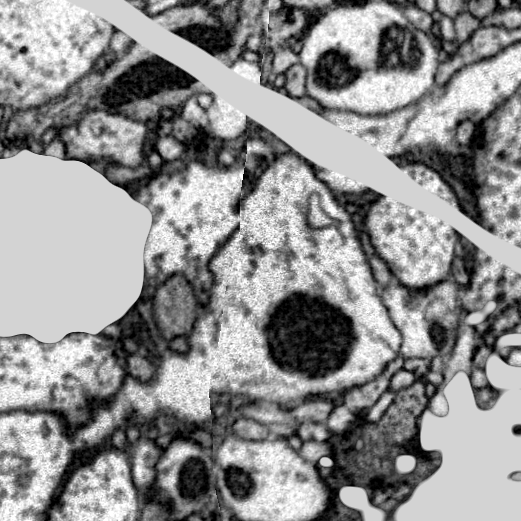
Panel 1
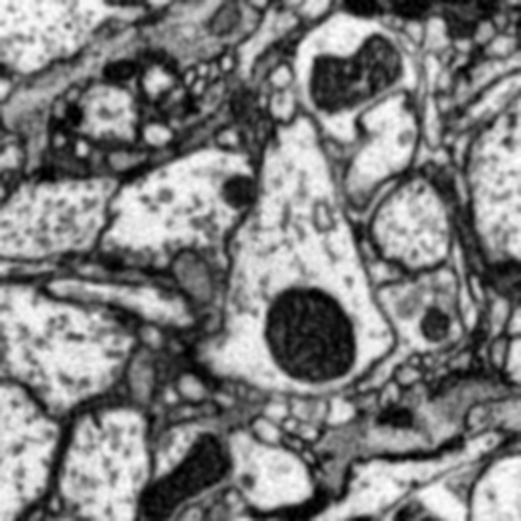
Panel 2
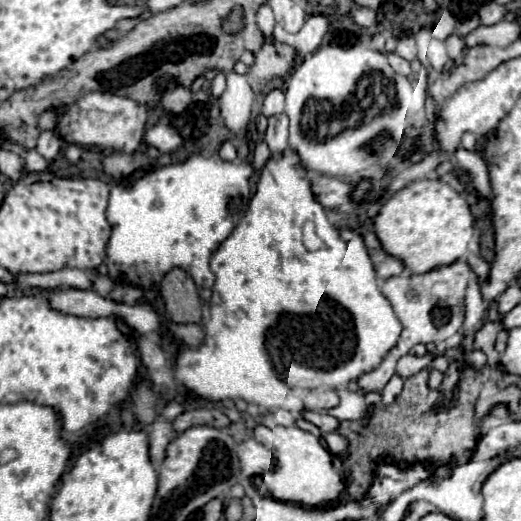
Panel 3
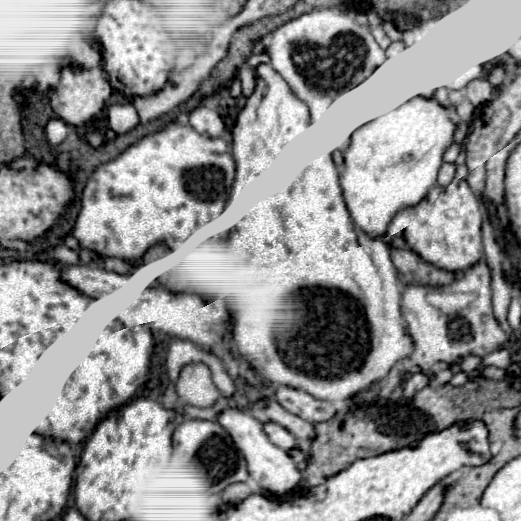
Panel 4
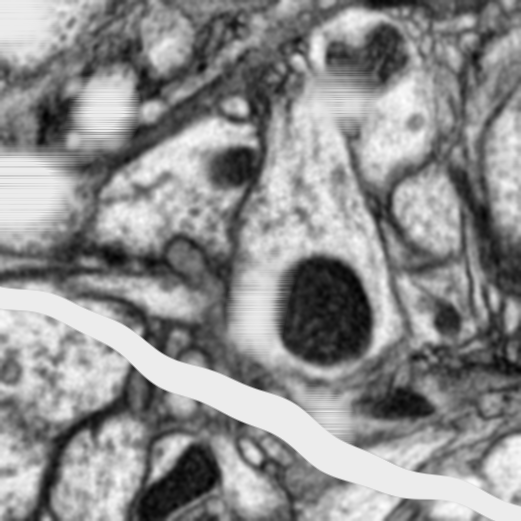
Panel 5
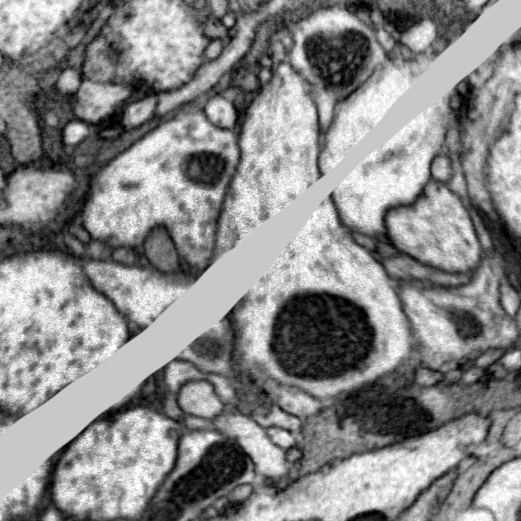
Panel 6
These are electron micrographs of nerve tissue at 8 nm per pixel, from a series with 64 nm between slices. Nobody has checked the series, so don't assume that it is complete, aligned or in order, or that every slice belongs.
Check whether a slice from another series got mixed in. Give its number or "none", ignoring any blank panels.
none

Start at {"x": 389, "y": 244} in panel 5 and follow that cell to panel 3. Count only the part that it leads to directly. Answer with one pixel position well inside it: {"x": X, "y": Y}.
{"x": 389, "y": 268}

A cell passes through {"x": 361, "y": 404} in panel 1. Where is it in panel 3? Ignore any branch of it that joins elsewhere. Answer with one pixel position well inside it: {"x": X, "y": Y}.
{"x": 428, "y": 318}

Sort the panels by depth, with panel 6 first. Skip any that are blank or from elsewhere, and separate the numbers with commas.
6, 4, 5, 2, 3, 1

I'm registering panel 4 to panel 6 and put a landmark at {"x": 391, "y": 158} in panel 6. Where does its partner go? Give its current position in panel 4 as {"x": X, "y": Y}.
{"x": 401, "y": 162}

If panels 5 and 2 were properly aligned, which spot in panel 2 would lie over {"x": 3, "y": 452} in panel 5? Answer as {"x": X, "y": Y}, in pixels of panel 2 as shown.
{"x": 6, "y": 431}

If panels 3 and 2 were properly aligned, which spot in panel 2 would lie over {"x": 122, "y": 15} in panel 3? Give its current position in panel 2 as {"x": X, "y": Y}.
{"x": 121, "y": 13}

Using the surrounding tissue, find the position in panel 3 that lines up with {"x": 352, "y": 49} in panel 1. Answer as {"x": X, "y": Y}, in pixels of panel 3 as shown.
{"x": 333, "y": 101}

